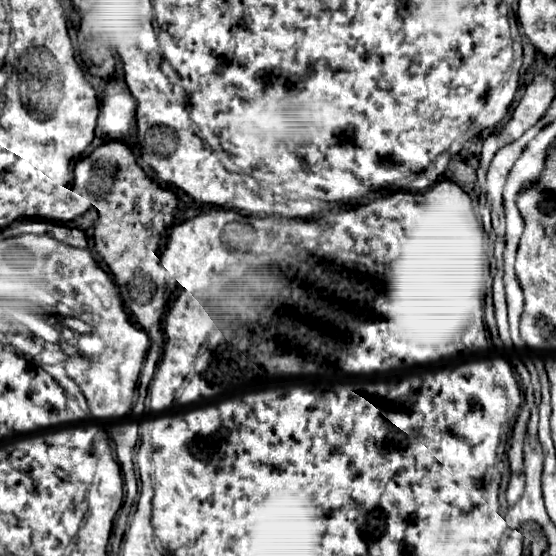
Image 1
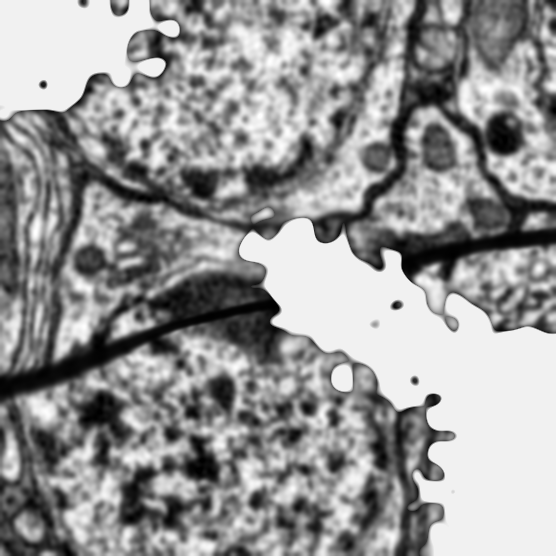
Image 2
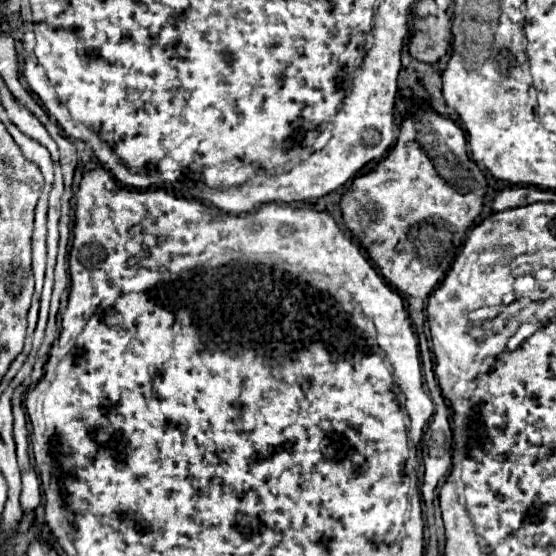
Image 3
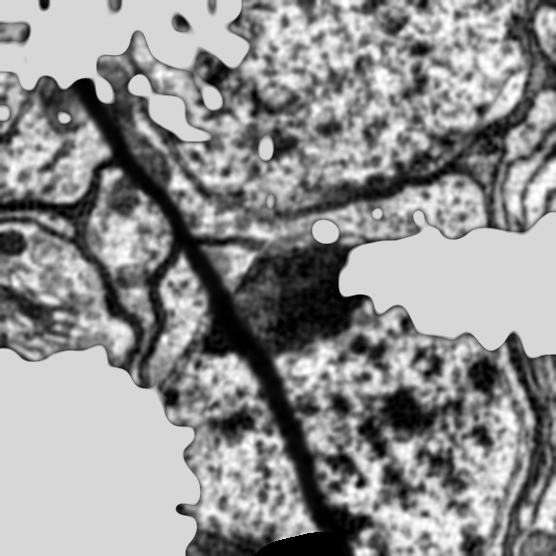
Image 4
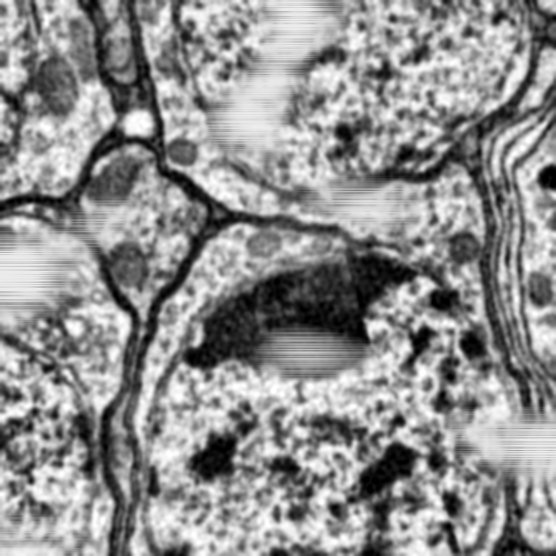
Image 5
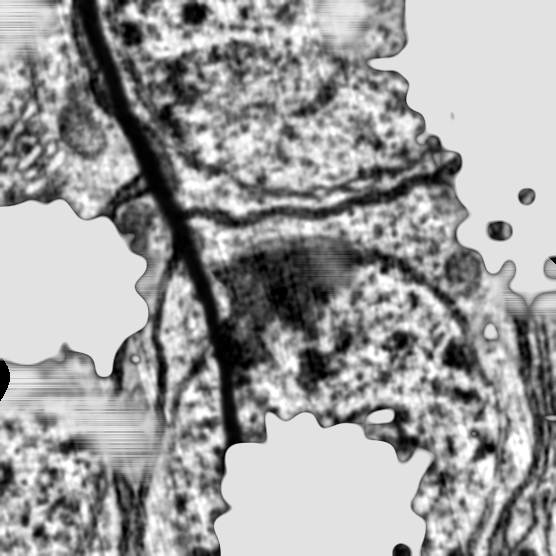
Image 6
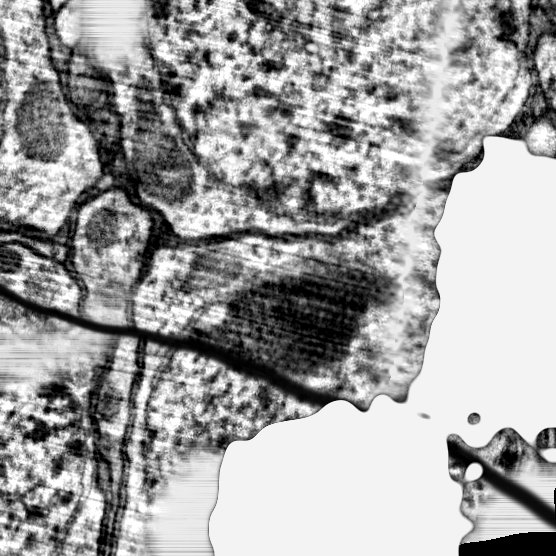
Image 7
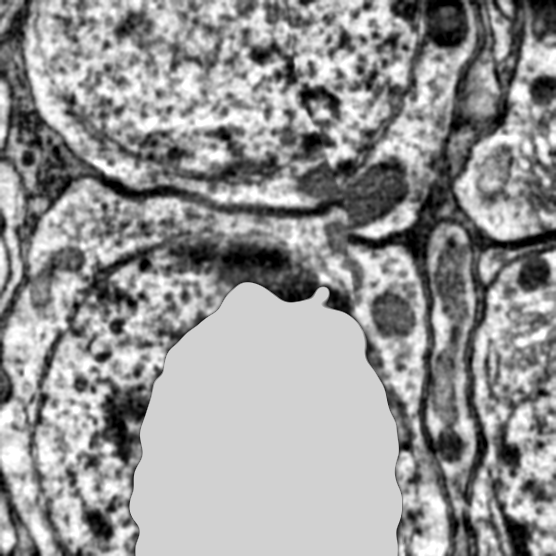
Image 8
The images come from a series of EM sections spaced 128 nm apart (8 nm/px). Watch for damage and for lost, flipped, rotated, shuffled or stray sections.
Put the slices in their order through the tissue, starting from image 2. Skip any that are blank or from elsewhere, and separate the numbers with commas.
2, 3, 5, 1, 4, 7, 6, 8

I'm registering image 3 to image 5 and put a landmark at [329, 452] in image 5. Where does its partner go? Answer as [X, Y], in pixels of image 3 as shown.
[231, 440]

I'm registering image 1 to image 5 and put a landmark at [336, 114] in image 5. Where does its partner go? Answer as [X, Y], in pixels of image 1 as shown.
[329, 127]

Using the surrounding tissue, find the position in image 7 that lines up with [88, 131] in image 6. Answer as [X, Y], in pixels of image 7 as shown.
[51, 148]

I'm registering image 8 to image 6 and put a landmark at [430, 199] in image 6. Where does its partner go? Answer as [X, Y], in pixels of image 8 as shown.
[103, 190]

